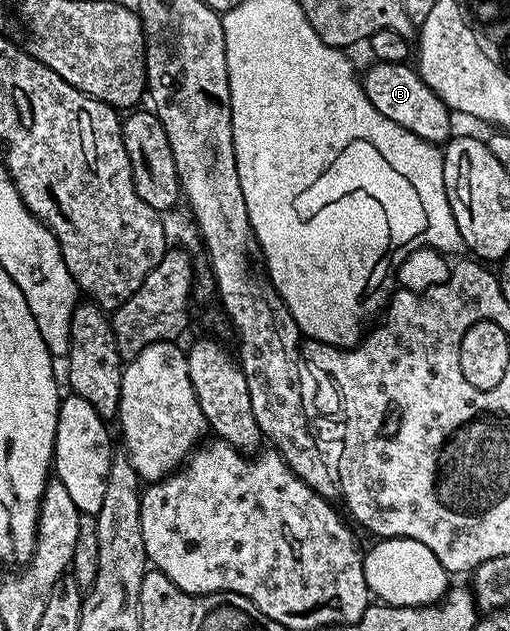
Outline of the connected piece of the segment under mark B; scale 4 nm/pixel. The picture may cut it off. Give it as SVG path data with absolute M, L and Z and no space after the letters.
M374 62L367 68L366 75L361 75L360 81L380 116L388 116L388 120L400 124L400 128L420 136L425 142L442 144L451 137L452 111L446 107L444 100L440 100L440 96L436 96L436 92L432 92L432 88L428 88L428 84L424 84L413 65Z

